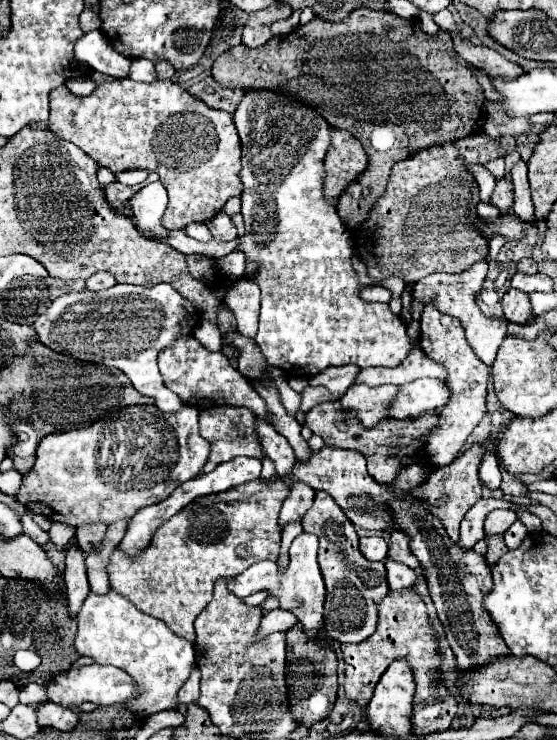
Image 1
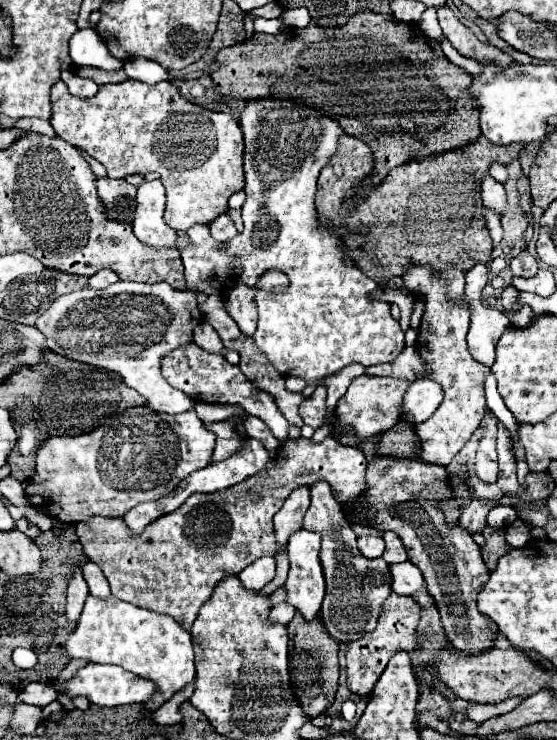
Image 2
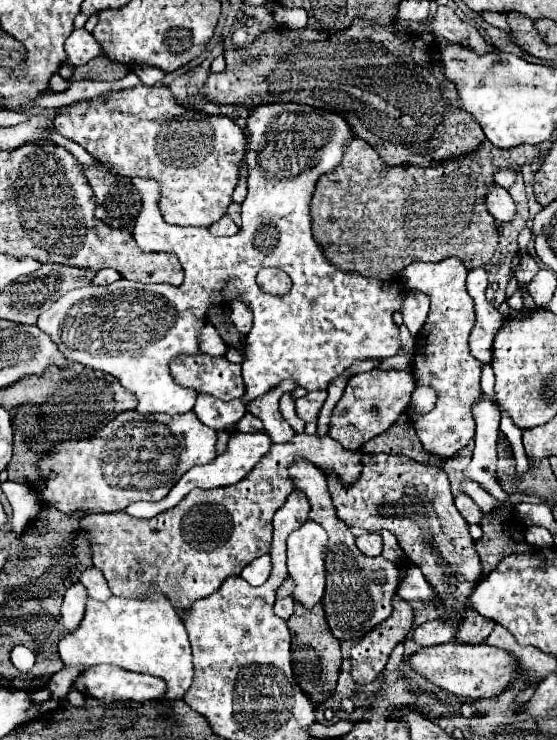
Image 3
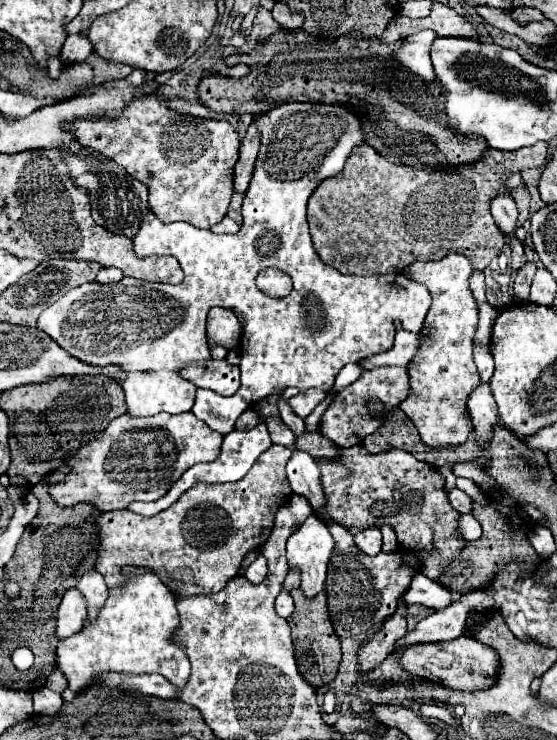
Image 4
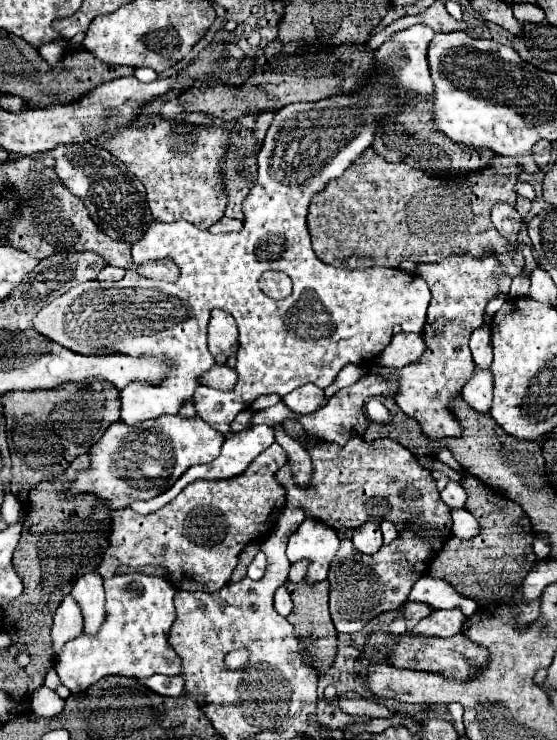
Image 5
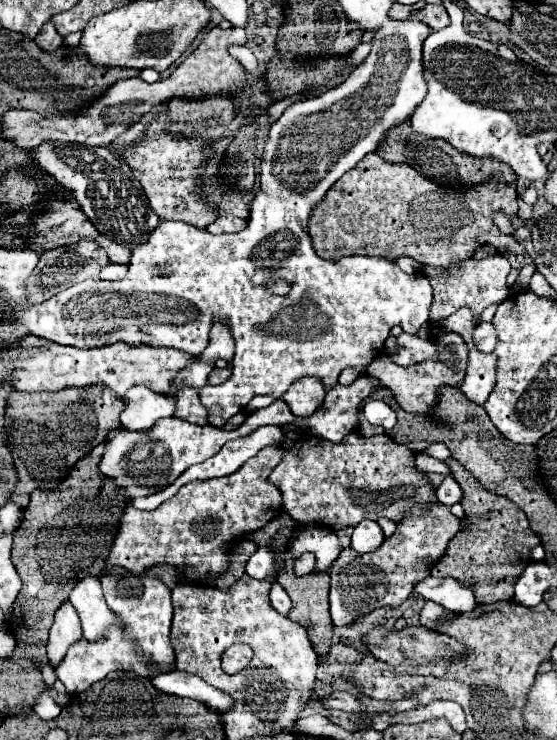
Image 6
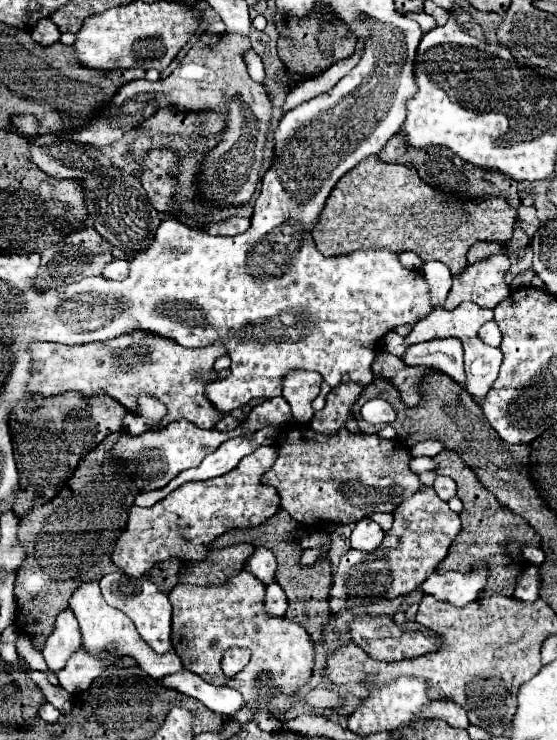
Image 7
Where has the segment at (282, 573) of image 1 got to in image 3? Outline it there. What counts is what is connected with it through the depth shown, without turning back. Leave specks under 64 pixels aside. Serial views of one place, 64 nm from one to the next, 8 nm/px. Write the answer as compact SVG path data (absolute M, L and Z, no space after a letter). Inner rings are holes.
M304 522L302 528L298 528L287 539L287 570L290 578L294 580L294 602L300 602L304 608L312 608L322 600L324 594L324 556L326 556L326 544L328 536L320 524ZM266 554L266 556L262 556L262 558L252 560L252 562L242 570L240 576L242 576L250 586L260 586L260 584L264 584L264 582L268 580L270 572L272 572L272 562L270 562L270 556Z

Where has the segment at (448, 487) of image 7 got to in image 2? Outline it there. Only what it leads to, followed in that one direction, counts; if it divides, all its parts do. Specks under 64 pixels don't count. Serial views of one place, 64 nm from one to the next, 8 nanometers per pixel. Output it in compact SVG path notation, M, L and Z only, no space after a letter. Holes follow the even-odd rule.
M474 498L464 510L462 510L462 516L460 516L460 524L462 528L468 532L468 534L478 534L484 530L486 526L486 514L498 506L496 500L478 500Z

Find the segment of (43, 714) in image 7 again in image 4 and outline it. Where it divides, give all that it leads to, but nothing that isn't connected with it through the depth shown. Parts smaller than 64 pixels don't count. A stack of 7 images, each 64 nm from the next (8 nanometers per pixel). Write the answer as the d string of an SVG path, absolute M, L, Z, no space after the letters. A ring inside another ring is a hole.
M40 688L34 694L34 714L56 714L60 710L60 706L64 704L62 696L52 692L50 688Z

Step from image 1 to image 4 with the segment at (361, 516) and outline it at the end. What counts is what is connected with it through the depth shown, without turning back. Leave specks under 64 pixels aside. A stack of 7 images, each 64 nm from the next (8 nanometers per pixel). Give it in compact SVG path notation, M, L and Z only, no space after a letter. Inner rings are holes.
M304 432L302 436L296 438L292 450L286 446L272 444L256 460L256 464L250 468L250 472L242 480L232 482L232 484L216 484L216 486L196 484L194 488L184 492L176 504L172 504L168 510L164 510L152 518L138 516L130 510L116 510L116 512L106 512L106 514L98 516L94 520L94 524L98 526L98 536L100 536L96 570L106 578L108 588L118 588L128 582L128 578L122 576L124 566L142 566L142 568L148 568L152 574L156 574L174 596L184 598L184 596L220 592L220 588L230 578L234 578L238 574L244 556L250 550L260 550L266 544L266 540L272 532L272 524L274 524L274 516L276 516L278 508L282 508L286 504L286 500L290 500L292 490L286 480L284 468L294 450L304 450L312 458L320 458L320 460L338 460L342 456L340 448L334 442L330 442L324 434Z

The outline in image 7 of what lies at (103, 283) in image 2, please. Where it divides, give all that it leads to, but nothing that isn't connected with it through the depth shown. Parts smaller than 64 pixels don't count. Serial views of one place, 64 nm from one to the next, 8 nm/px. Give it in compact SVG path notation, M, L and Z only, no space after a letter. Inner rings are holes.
M112 260L112 262L104 268L102 276L108 278L108 280L124 280L124 278L128 276L128 268L130 268L128 262L130 262L130 260Z

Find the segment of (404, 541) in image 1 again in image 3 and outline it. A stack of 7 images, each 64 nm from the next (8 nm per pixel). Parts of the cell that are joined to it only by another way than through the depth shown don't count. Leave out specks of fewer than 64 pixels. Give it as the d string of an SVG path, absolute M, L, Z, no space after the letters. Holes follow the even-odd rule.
M380 532L382 538L384 538L384 550L382 550L382 556L390 562L402 562L406 558L406 554L400 550L398 546L398 540L392 532Z

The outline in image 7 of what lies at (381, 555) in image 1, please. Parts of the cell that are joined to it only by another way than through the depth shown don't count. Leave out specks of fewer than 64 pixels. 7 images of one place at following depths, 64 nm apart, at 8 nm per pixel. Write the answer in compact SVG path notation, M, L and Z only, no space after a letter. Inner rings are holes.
M364 518L360 520L354 530L352 530L352 548L354 550L376 550L380 544L382 544L382 538L384 538L384 530L370 518Z

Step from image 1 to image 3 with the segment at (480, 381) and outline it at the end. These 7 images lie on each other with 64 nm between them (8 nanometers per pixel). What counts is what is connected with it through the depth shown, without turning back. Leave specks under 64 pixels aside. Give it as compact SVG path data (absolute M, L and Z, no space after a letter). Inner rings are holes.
M450 258L450 260L442 260L438 264L430 264L430 262L414 262L408 268L404 268L398 278L404 282L408 288L420 290L430 298L430 312L428 318L422 326L422 330L418 332L416 338L416 384L430 384L434 386L434 390L438 392L438 404L434 406L434 410L426 416L414 416L414 412L408 412L408 416L414 422L416 434L422 442L422 448L432 454L432 456L440 456L440 458L452 458L460 448L464 448L472 436L474 436L474 414L472 414L472 406L480 400L482 390L480 390L480 372L482 372L482 362L478 362L470 350L468 350L468 336L470 336L470 328L474 326L474 304L466 292L466 268L458 258Z

